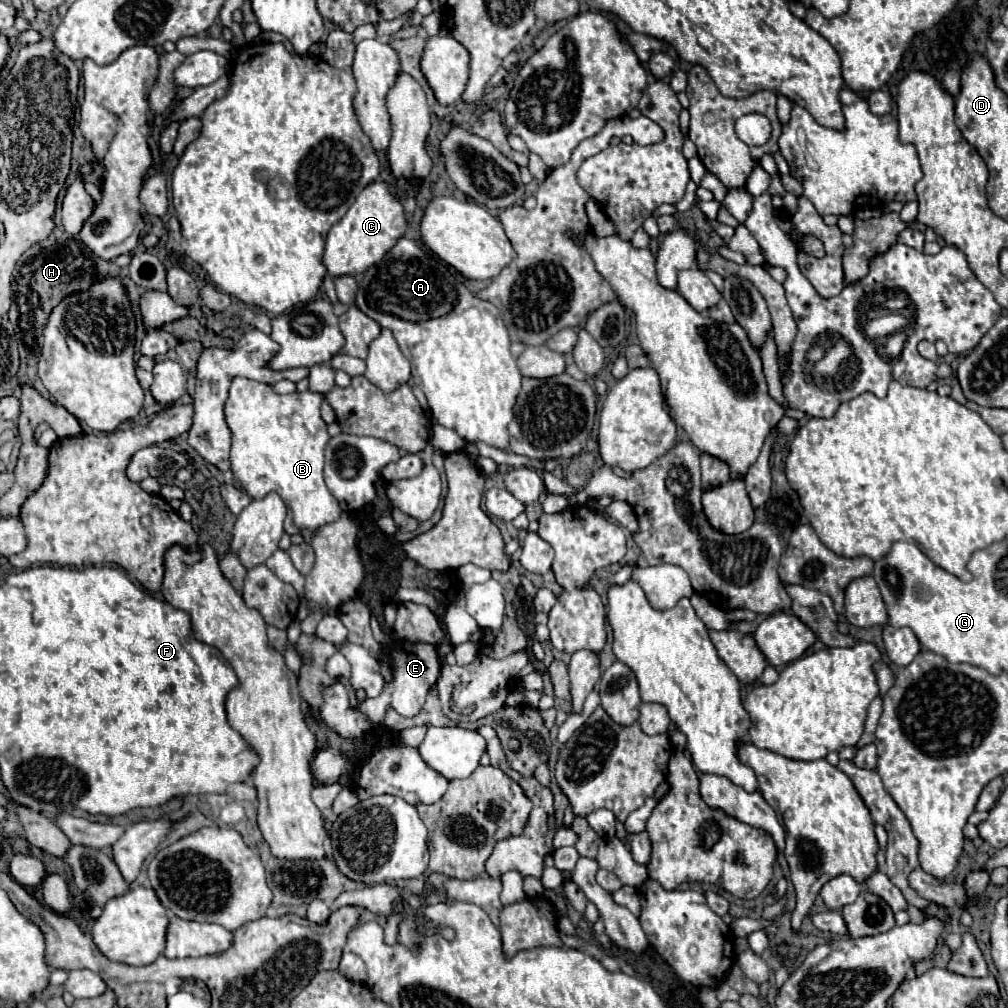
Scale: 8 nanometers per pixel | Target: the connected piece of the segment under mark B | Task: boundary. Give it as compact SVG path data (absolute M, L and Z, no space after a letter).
M235 377L229 389L229 397L225 403L225 419L233 433L231 445L231 471L239 485L251 495L251 499L263 499L269 491L277 491L287 505L285 531L289 535L299 533L301 529L315 531L317 527L339 519L341 507L337 499L331 495L323 481L323 457L325 447L329 443L327 423L321 419L319 405L323 395L313 391L295 391L289 395L279 395L273 391L273 385L259 383L247 377Z

